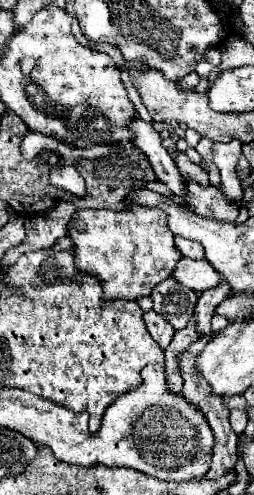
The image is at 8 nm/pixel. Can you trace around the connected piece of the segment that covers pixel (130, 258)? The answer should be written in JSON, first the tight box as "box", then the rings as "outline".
{"box":[68,208,182,300],"outline":[[[130,208],[130,210],[80,210],[72,224],[68,224],[68,234],[76,246],[76,268],[96,276],[102,282],[104,296],[108,300],[138,300],[142,296],[150,296],[152,288],[166,280],[176,262],[182,258],[180,250],[174,244],[174,234],[166,224],[166,212],[160,208]]]}

